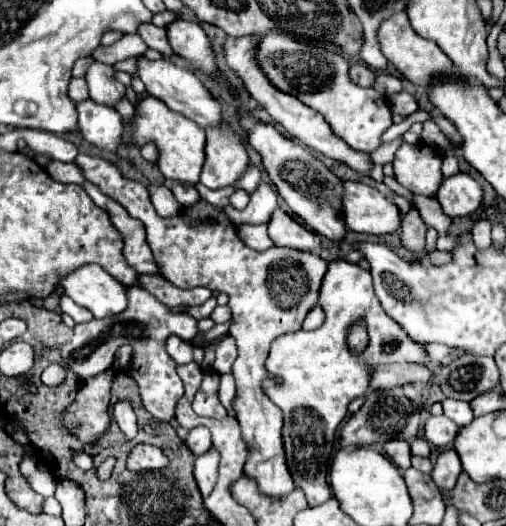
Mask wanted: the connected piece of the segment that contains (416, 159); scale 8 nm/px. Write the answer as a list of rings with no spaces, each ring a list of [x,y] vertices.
[[[402,142],[394,158],[394,178],[414,194],[434,196],[442,182],[442,154],[424,142]]]

